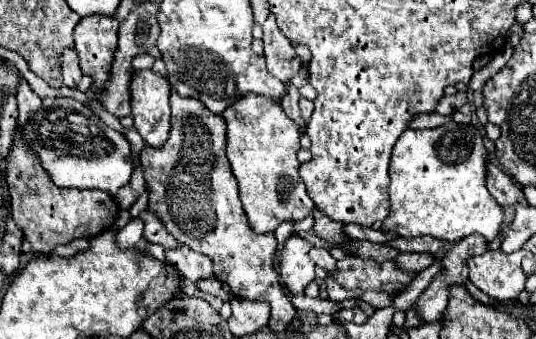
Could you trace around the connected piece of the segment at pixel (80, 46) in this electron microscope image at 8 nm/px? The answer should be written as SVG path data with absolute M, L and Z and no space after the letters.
M86 16L74 28L80 70L92 78L92 88L102 90L110 80L110 64L118 46L118 20L114 16Z

